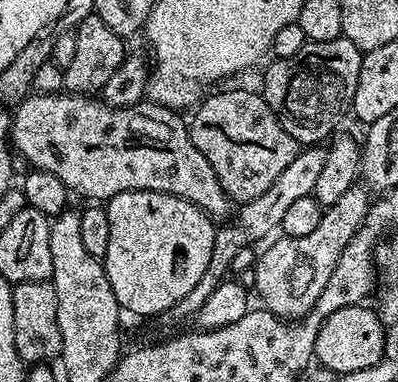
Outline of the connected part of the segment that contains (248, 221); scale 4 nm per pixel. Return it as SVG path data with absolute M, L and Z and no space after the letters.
M323 147L300 148L295 154L293 163L289 163L289 167L285 167L285 171L281 171L281 175L277 175L277 179L273 179L273 185L267 191L257 195L251 201L242 202L238 206L239 218L236 221L228 220L223 223L228 223L228 225L220 224L216 228L213 264L207 268L205 275L201 275L197 287L193 287L193 291L189 291L189 295L185 295L185 299L178 301L169 310L169 317L175 321L183 321L186 317L187 320L194 318L196 311L201 307L201 303L205 303L205 299L209 299L210 293L219 285L219 282L231 273L231 264L233 258L237 256L237 251L241 251L245 247L245 243L255 243L251 241L261 240L266 233L271 233L274 229L276 232L285 219L285 210L296 199L310 197L314 194L317 178L321 175L321 166L325 163L326 154L327 150Z

